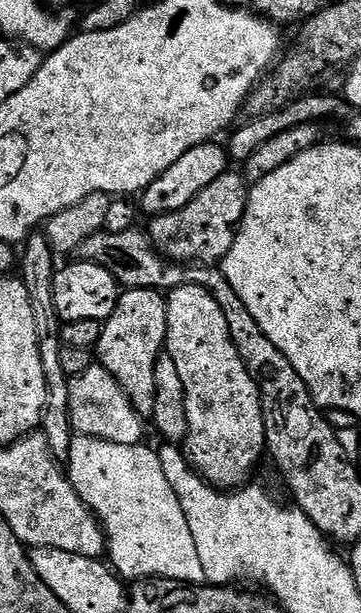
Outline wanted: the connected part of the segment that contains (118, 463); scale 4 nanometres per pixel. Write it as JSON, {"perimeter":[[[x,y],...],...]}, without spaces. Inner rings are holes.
{"perimeter":[[[80,435],[72,442],[71,457],[65,470],[83,504],[103,526],[107,537],[105,551],[108,556],[111,554],[110,566],[124,580],[176,579],[182,583],[203,583],[205,569],[201,569],[197,545],[193,542],[193,533],[189,533],[189,521],[185,521],[181,501],[177,501],[177,493],[173,493],[169,481],[165,481],[165,469],[161,469],[158,450],[147,446],[117,445],[113,441],[100,443],[93,437]]]}

